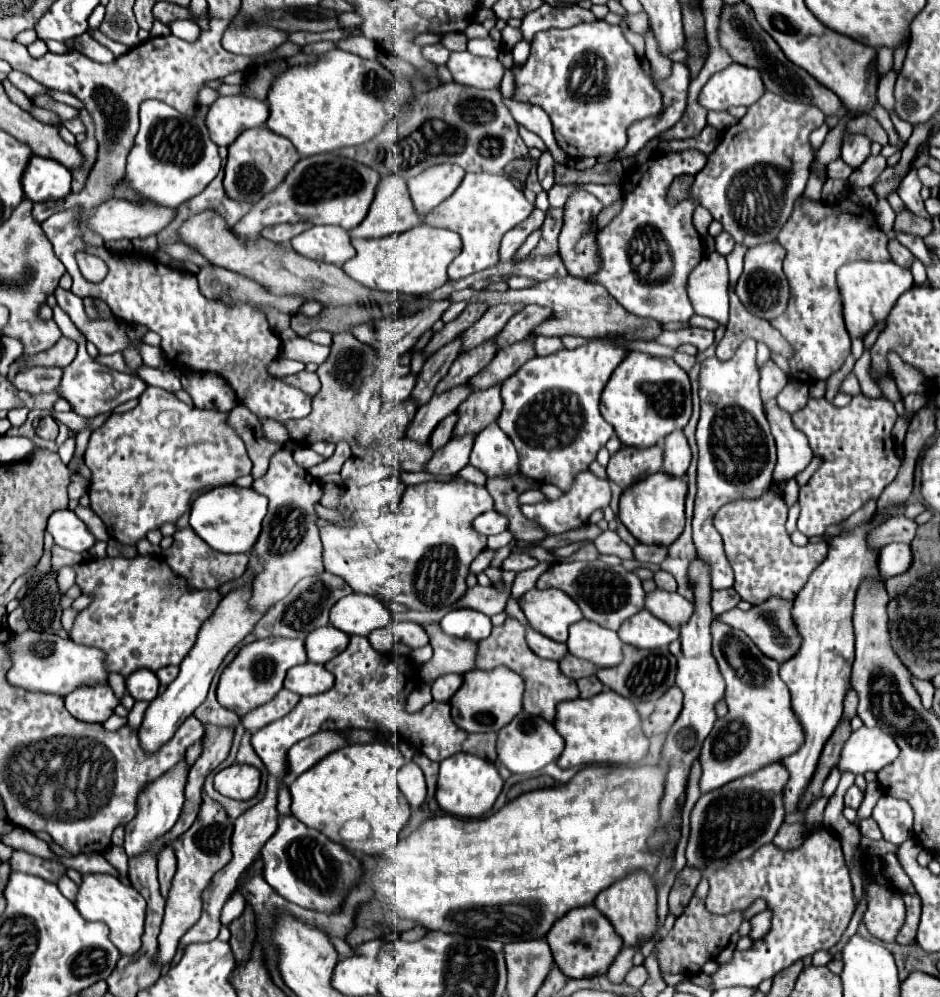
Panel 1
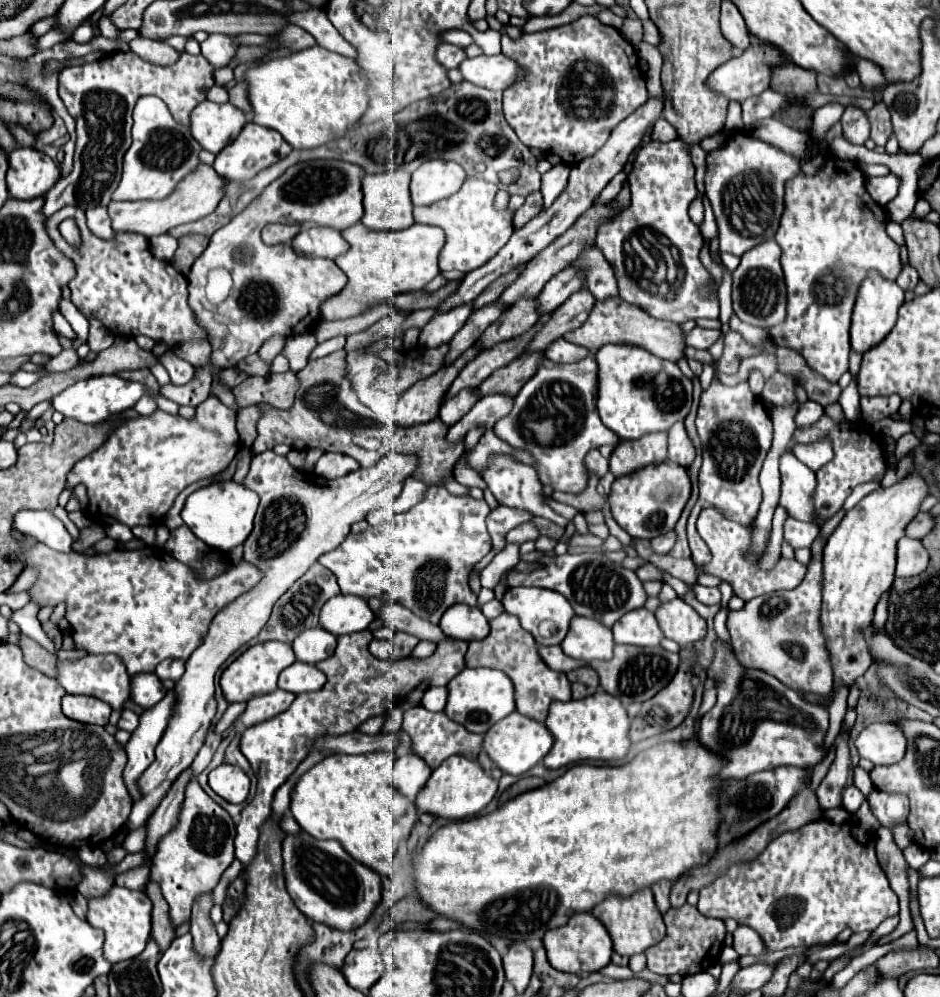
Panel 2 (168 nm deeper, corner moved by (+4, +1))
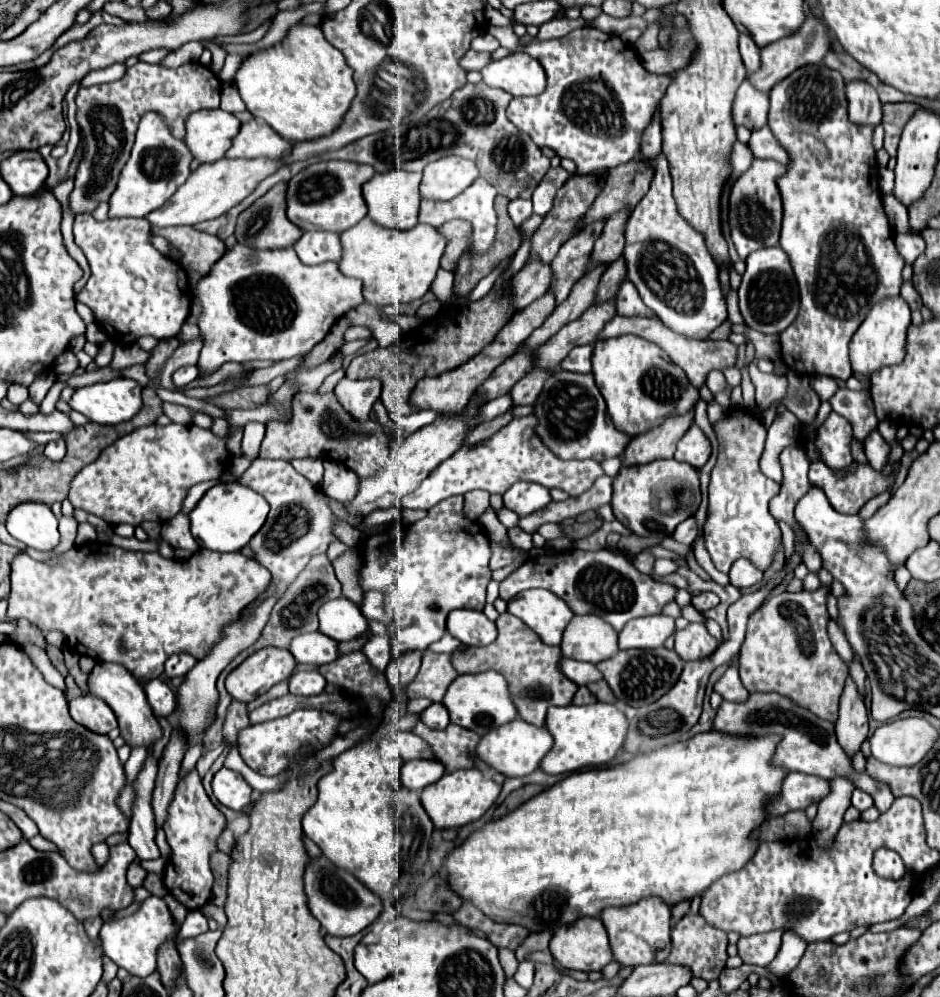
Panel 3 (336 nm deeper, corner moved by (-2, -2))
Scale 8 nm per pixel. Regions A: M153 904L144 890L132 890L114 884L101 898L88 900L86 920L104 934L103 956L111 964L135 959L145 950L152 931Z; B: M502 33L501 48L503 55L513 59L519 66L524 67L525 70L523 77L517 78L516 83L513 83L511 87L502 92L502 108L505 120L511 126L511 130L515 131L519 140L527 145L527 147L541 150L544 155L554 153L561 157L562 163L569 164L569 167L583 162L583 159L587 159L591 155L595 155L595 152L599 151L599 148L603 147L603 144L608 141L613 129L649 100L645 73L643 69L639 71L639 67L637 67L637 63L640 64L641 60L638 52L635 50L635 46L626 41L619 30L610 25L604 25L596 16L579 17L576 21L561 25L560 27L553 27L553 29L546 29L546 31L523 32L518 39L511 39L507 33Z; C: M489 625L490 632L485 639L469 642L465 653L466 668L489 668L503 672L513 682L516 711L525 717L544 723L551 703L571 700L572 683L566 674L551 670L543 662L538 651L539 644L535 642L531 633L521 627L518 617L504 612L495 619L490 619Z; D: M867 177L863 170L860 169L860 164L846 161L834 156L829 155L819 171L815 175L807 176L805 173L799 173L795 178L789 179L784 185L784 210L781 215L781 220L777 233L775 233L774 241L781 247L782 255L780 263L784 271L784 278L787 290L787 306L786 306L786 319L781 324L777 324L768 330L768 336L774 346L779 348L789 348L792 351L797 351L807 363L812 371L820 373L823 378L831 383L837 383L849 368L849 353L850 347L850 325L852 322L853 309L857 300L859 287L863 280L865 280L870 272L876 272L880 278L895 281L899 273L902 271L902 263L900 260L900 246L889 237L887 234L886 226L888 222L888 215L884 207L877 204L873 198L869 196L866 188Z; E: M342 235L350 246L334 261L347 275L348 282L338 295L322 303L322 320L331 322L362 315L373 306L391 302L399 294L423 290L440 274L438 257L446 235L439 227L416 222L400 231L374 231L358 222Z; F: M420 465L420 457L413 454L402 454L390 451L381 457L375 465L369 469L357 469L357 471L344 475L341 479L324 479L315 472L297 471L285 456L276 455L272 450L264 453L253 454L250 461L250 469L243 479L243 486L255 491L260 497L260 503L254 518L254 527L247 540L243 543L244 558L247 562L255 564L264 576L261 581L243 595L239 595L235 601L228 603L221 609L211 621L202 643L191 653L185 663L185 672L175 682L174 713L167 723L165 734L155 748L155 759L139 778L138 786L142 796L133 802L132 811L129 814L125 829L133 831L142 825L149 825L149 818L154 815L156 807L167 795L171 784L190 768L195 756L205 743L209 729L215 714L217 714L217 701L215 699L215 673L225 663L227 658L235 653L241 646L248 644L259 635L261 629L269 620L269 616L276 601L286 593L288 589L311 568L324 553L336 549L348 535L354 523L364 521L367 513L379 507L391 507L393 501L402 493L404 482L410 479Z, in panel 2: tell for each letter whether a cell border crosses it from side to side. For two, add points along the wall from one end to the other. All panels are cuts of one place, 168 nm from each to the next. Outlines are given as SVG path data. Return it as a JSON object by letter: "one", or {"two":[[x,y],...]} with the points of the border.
{"A":"one","B":"one","C":"one","D":"one","E":"one","F":"one"}

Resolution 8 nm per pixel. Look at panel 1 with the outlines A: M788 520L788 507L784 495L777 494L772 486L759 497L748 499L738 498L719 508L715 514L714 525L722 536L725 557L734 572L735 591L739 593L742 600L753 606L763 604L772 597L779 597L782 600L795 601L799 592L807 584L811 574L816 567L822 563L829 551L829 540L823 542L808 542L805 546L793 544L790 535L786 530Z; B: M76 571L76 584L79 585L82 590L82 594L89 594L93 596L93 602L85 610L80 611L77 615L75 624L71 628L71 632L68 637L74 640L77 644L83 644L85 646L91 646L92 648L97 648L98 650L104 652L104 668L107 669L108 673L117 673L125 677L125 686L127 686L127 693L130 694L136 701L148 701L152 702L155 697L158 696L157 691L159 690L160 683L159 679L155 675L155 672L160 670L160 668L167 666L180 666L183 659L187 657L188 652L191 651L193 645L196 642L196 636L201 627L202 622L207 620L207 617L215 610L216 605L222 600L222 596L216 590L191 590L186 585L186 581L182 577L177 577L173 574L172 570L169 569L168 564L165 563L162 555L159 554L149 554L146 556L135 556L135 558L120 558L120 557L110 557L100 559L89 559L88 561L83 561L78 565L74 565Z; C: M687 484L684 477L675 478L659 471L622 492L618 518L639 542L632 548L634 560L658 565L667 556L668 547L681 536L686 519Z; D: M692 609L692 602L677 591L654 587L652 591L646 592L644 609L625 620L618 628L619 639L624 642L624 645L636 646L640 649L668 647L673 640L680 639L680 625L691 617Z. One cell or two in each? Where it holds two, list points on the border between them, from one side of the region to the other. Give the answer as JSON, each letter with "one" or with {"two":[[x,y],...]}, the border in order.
{"A":"one","B":{"two":[[154,672],[147,667],[138,667],[125,677]]},"C":{"two":[[639,543],[665,545],[667,547]]},"D":{"two":[[644,609],[648,609],[672,627],[679,629]]}}

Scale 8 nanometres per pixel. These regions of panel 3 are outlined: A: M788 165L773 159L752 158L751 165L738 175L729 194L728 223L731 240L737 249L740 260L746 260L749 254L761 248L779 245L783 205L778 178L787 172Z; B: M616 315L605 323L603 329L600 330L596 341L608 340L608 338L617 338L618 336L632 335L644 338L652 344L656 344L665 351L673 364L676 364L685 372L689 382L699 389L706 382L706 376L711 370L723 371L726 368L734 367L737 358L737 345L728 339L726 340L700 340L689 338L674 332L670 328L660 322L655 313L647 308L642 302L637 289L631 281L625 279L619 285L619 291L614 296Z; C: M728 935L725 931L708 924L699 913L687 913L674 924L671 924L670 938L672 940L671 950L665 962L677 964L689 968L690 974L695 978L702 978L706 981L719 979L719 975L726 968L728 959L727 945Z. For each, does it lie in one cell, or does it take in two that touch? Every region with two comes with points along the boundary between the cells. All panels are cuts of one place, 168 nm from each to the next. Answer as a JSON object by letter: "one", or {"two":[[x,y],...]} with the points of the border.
{"A":"one","B":{"two":[[616,314],[636,315],[655,317]]},"C":"one"}

